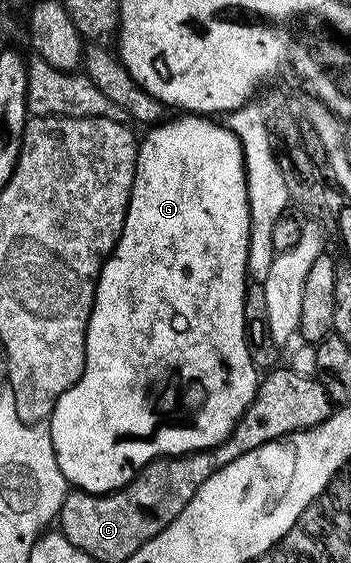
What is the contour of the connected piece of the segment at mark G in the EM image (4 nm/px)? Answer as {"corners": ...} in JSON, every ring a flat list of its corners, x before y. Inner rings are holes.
{"corners":[[175,115,172,121,152,124,148,133,138,142,135,160,135,178,123,229,115,248,106,254,95,279,95,295,91,299,91,311,87,314,87,338,85,339,85,363,81,379,69,387,51,410,49,428,51,442,61,467,61,475,68,486,84,493,114,493,129,484,140,469,160,457,182,457,210,451,230,437,235,425,243,418,243,412,251,406,259,387,261,373,255,370,251,349,247,346,247,250,251,247,251,212,247,202,247,172,243,169,243,148,233,130,207,115]]}

